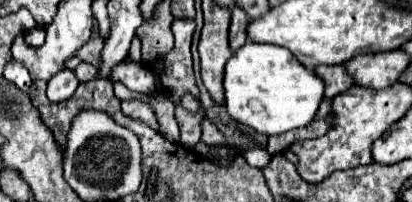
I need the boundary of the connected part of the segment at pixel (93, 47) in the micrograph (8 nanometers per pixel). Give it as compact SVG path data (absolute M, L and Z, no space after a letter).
M94 26L88 43L78 51L78 57L80 57L82 61L86 61L86 63L94 65L94 67L100 67L101 51L102 39L99 34L98 26Z

